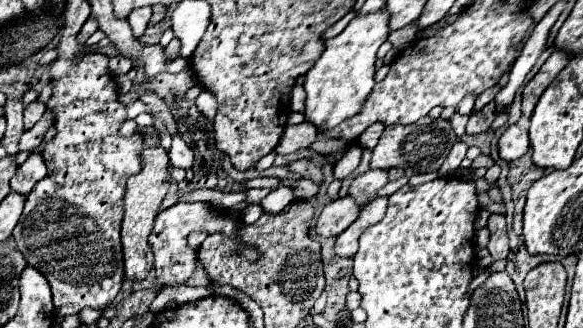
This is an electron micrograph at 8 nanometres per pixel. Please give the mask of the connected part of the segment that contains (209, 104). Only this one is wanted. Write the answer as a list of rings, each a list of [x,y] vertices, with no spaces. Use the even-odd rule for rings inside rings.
[[[203,89],[201,95],[197,97],[195,105],[197,105],[199,113],[201,113],[207,121],[213,121],[213,119],[215,119],[215,113],[217,113],[217,99],[215,99],[209,91]]]

